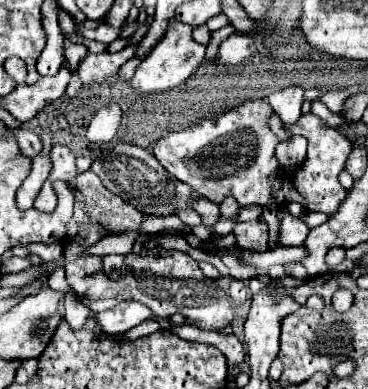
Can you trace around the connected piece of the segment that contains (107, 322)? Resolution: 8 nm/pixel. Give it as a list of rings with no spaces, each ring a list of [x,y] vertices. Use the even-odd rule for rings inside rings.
[[[124,301],[120,305],[116,305],[114,309],[96,313],[92,317],[106,337],[118,337],[118,335],[126,333],[128,329],[132,329],[134,325],[142,323],[144,319],[152,317],[152,311],[146,305],[140,305],[134,301]]]

